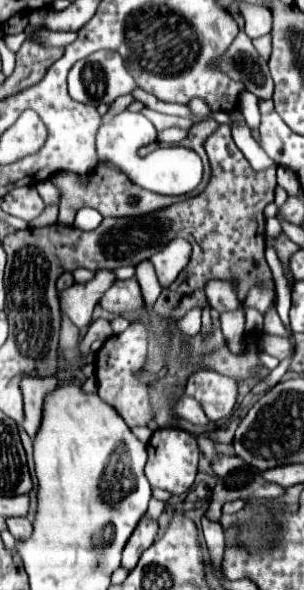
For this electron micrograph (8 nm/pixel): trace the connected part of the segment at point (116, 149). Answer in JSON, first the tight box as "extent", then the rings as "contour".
{"extent":[95,111,203,195],"contour":[[[123,111],[115,115],[109,123],[101,123],[95,139],[97,147],[97,165],[109,163],[123,171],[127,177],[139,187],[145,187],[149,191],[161,193],[161,195],[189,195],[193,193],[201,179],[203,179],[203,161],[201,157],[187,149],[187,147],[161,147],[149,153],[147,157],[139,157],[139,149],[153,143],[153,123],[141,113]]]}

